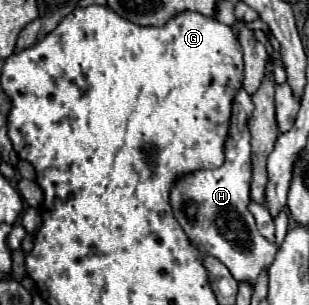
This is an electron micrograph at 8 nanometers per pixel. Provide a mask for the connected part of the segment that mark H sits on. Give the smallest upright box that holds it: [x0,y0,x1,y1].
[169,90,277,284]

